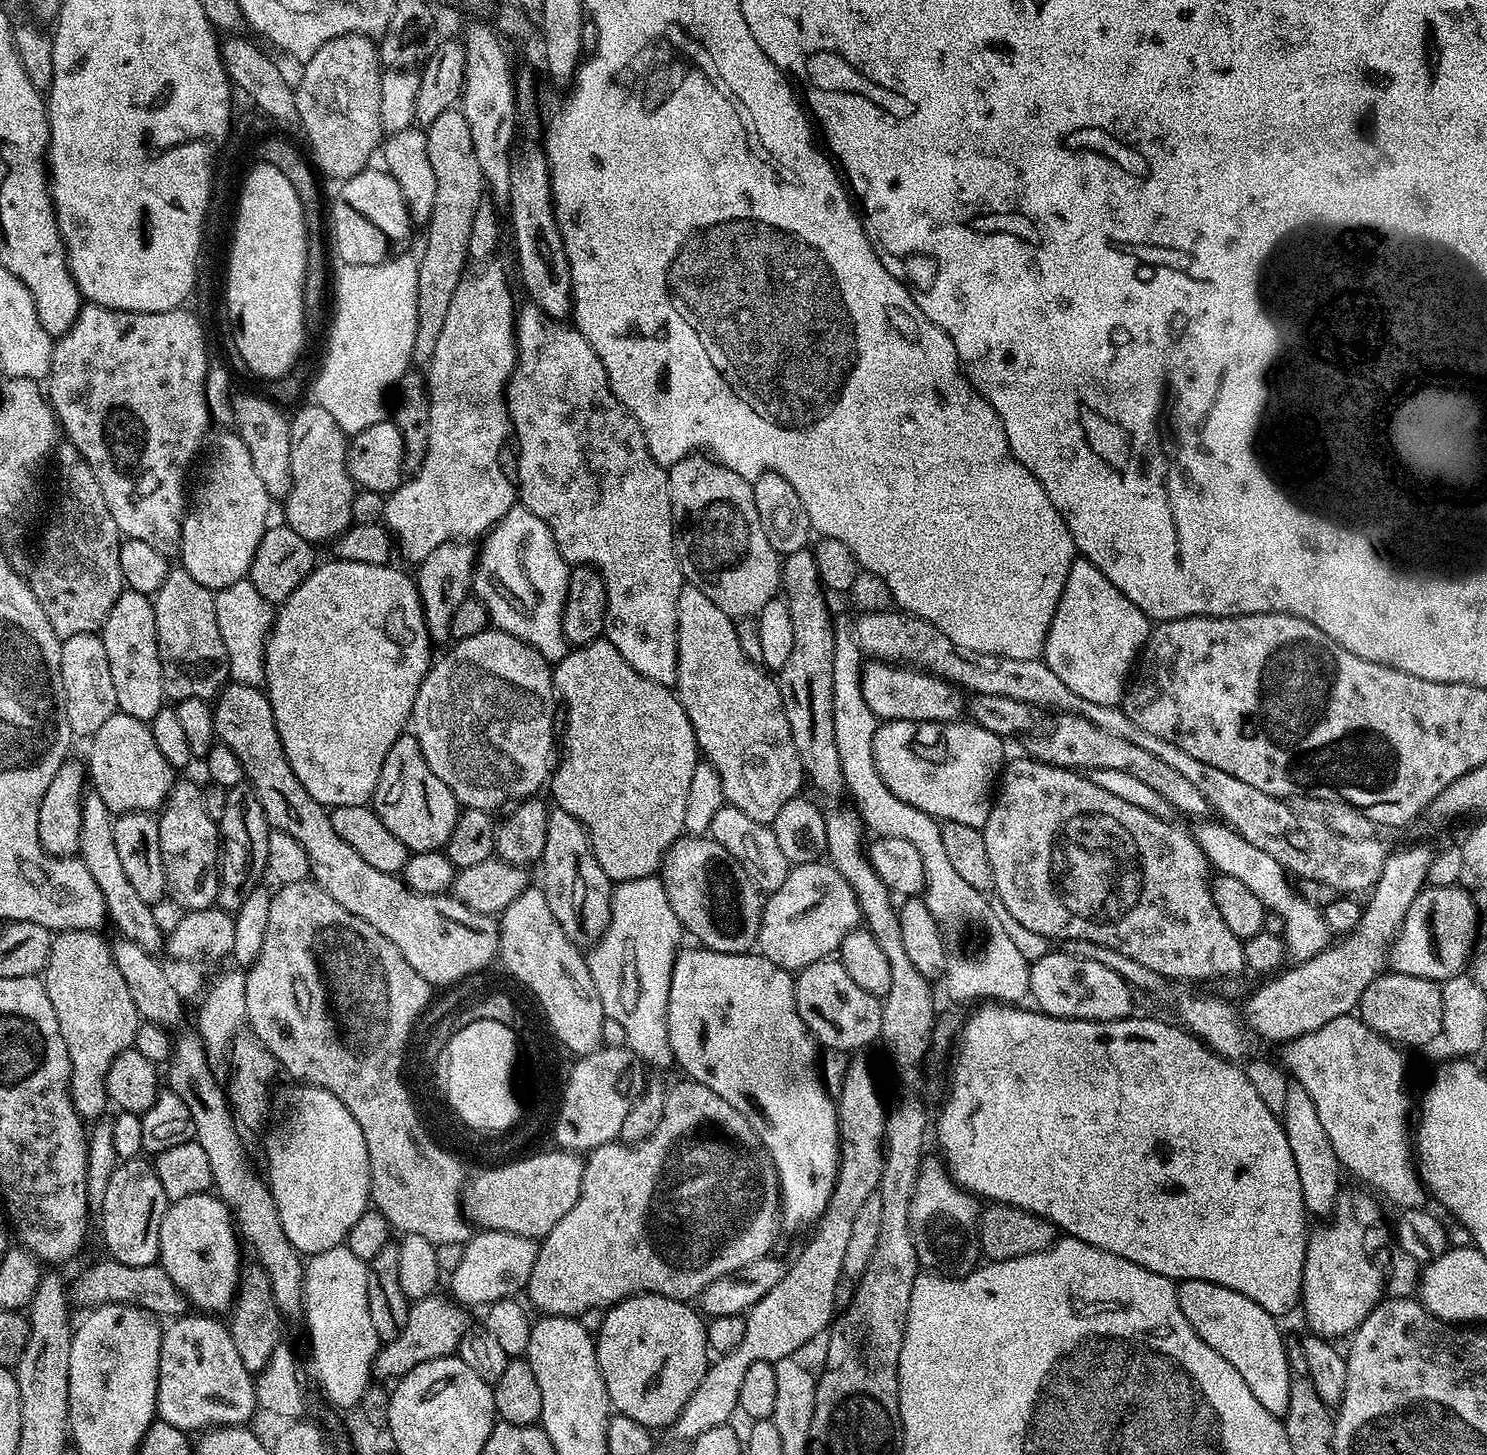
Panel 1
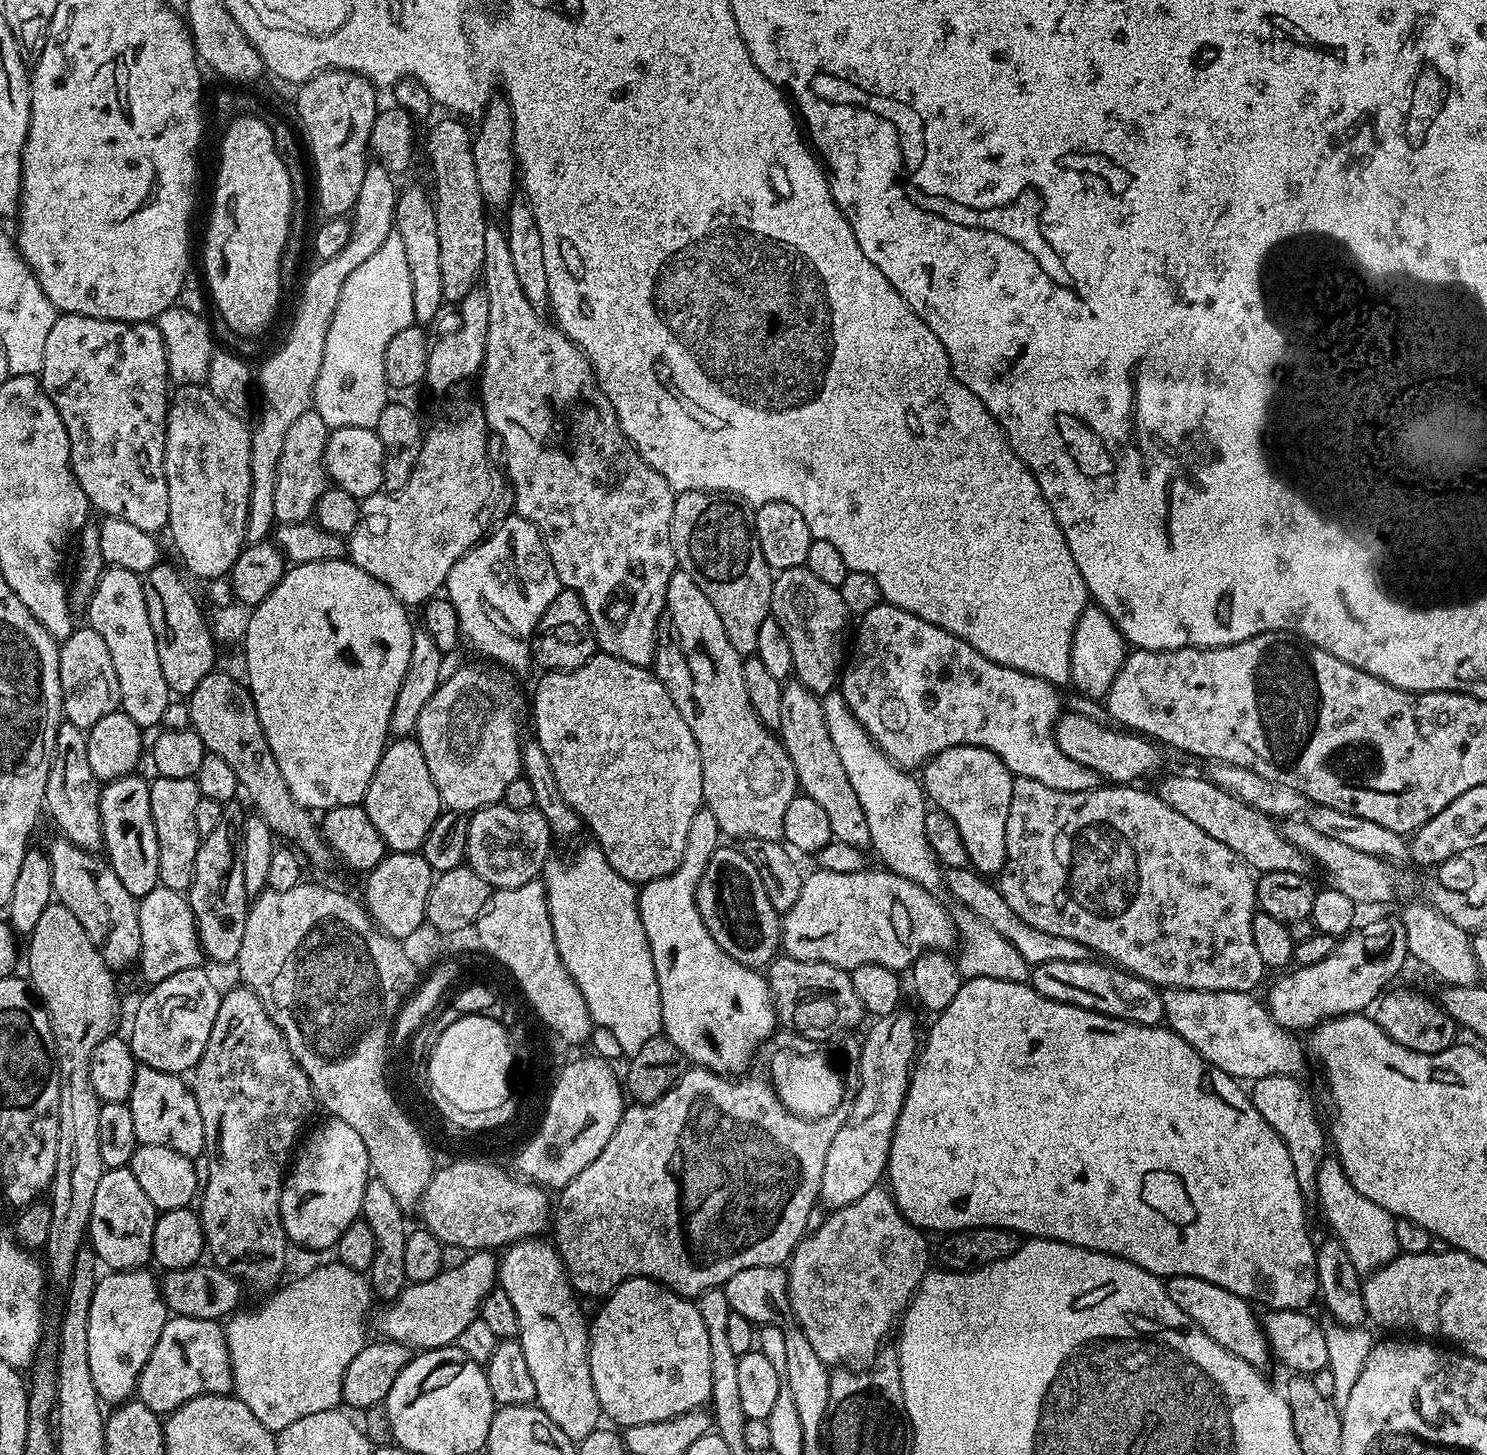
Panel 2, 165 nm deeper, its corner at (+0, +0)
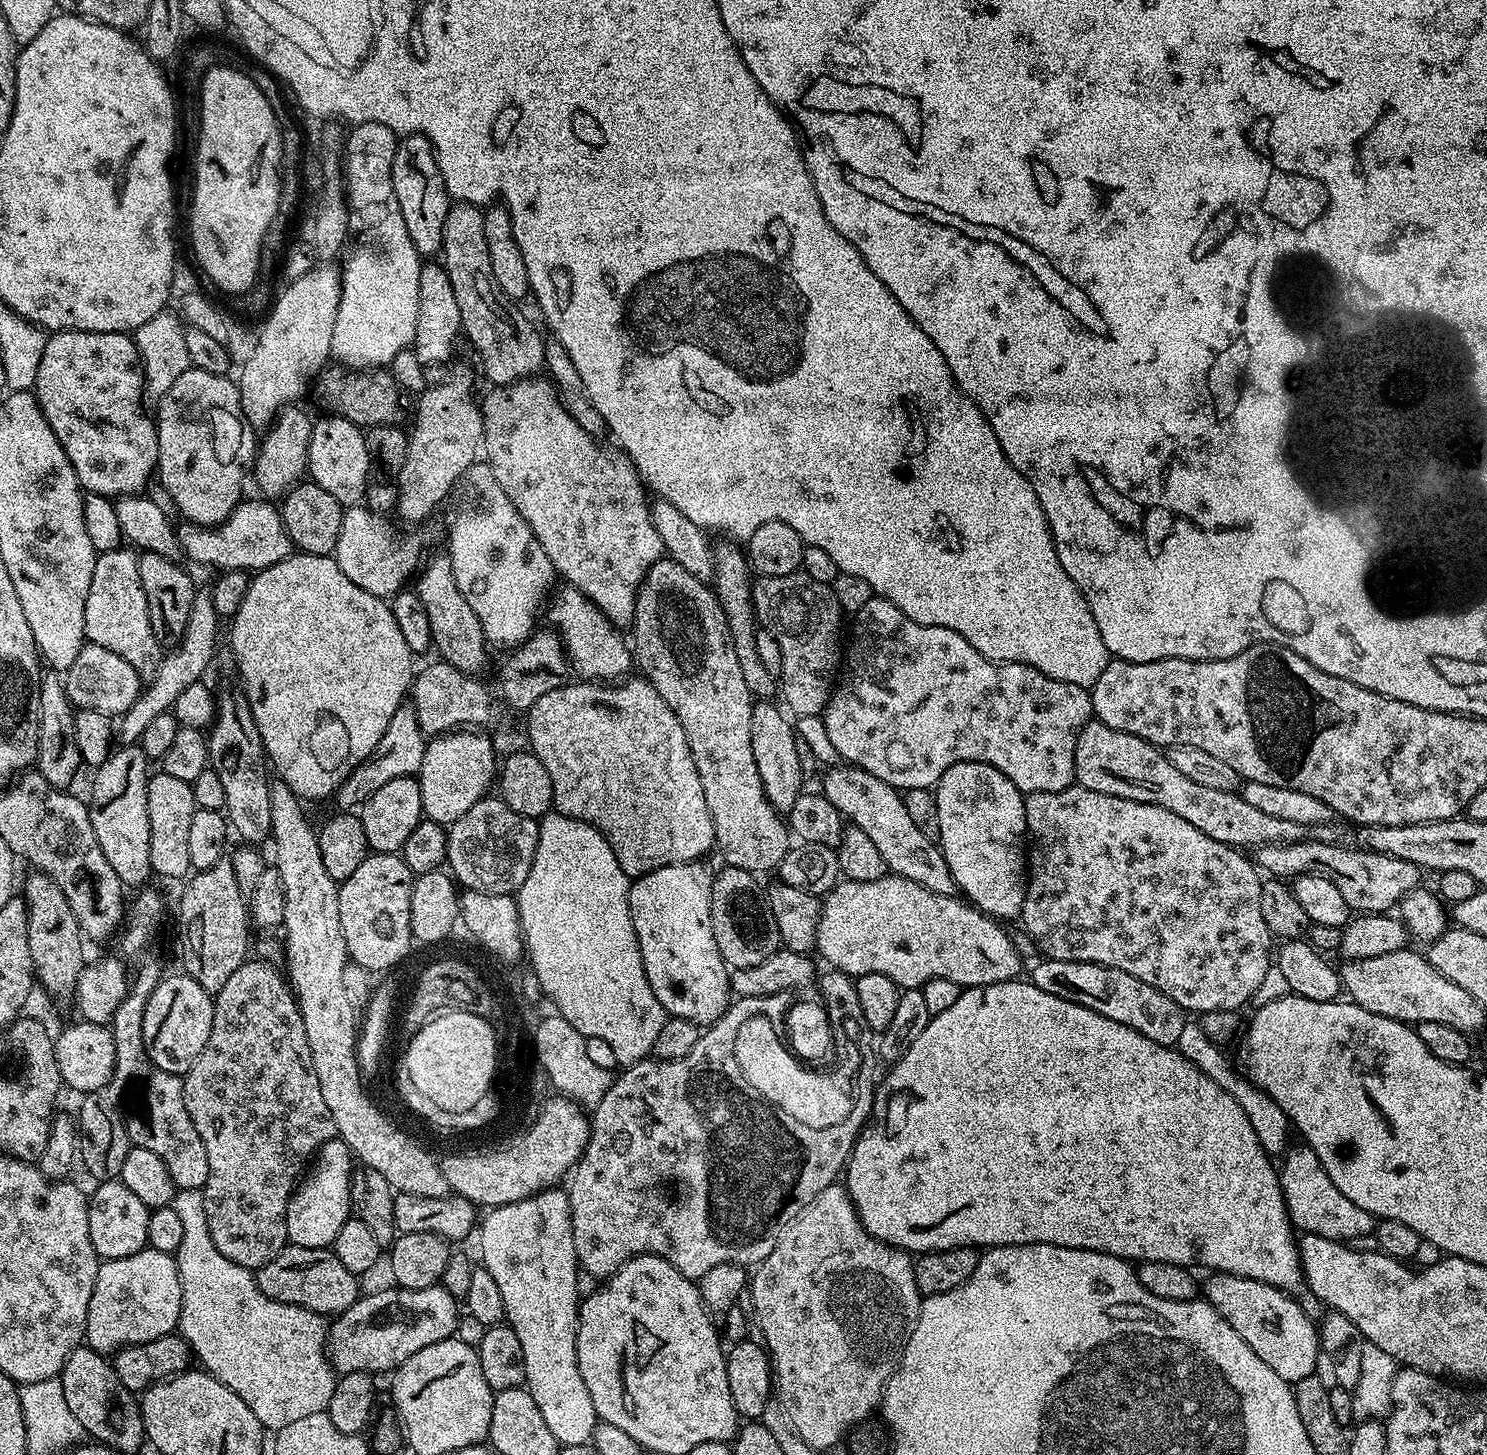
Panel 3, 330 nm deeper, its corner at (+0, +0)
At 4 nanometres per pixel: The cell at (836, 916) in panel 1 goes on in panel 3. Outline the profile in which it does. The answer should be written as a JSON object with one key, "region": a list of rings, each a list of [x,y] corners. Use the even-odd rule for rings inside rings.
{"region":[[[886,874],[882,878],[874,878],[874,882],[854,882],[853,880],[841,879],[836,887],[823,897],[820,905],[820,921],[816,931],[815,951],[817,953],[821,952],[824,955],[825,962],[828,963],[825,965],[831,966],[835,971],[844,972],[853,978],[862,974],[886,974],[886,978],[890,978],[902,990],[908,988],[921,989],[926,982],[930,982],[933,978],[946,978],[950,982],[960,985],[961,989],[984,988],[987,984],[1014,980],[1021,975],[1020,963],[1022,963],[1022,957],[1020,951],[1017,950],[1013,937],[1011,935],[1008,937],[1000,928],[1003,927],[991,916],[985,916],[979,908],[965,902],[963,899],[956,896],[933,894],[930,890],[918,886],[918,882],[910,882],[901,876]]]}

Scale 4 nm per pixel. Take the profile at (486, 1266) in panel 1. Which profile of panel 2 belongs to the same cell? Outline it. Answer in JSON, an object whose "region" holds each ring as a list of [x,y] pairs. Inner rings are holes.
{"region":[[[476,1250],[457,1268],[446,1268],[430,1282],[409,1283],[380,1312],[376,1320],[379,1335],[407,1344],[412,1350],[446,1348],[455,1345],[458,1334],[480,1314],[480,1303],[498,1284],[498,1260],[491,1251]]]}

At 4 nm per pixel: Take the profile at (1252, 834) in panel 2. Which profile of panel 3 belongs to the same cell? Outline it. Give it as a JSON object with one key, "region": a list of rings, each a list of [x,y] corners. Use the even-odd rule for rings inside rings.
{"region":[[[1309,838],[1293,844],[1265,844],[1255,849],[1254,860],[1272,878],[1295,878],[1306,874],[1314,874],[1314,878],[1327,878],[1334,886],[1338,886],[1338,890],[1342,890],[1346,906],[1356,914],[1391,913],[1406,894],[1421,887],[1422,870],[1418,866],[1402,858],[1369,852],[1367,848],[1343,848],[1336,843]]]}

